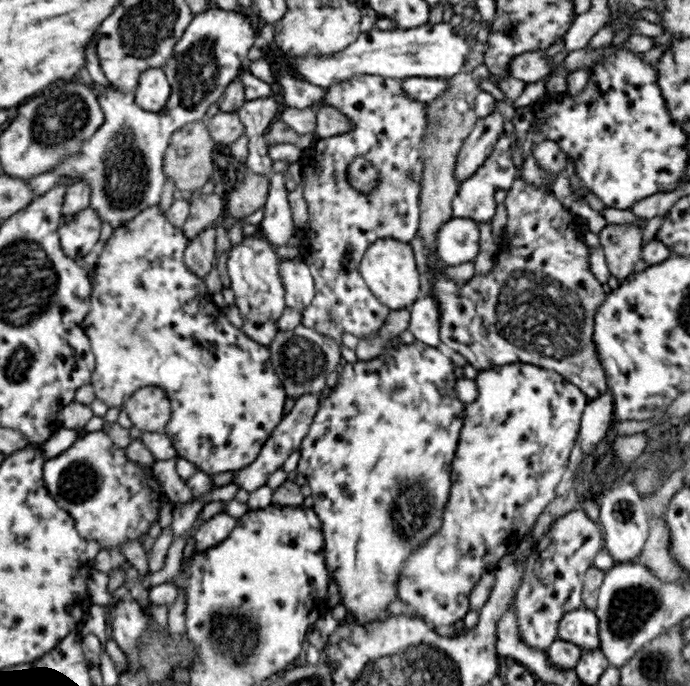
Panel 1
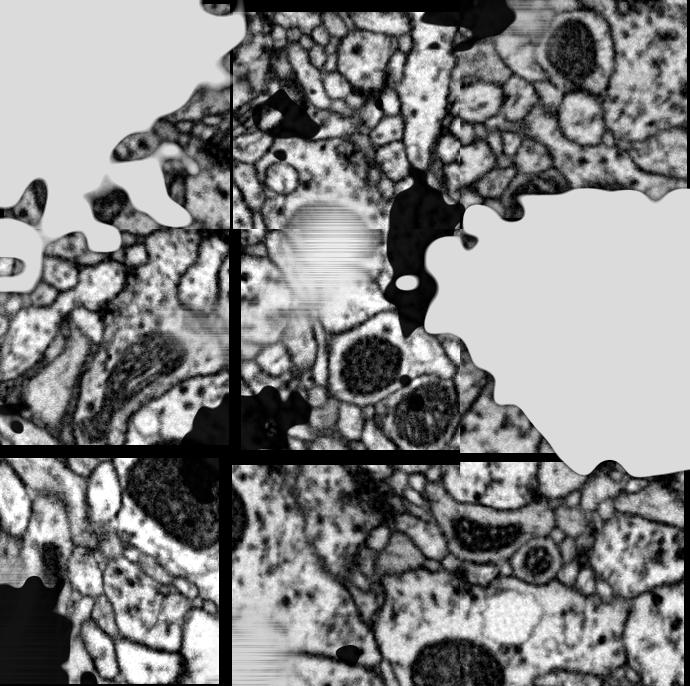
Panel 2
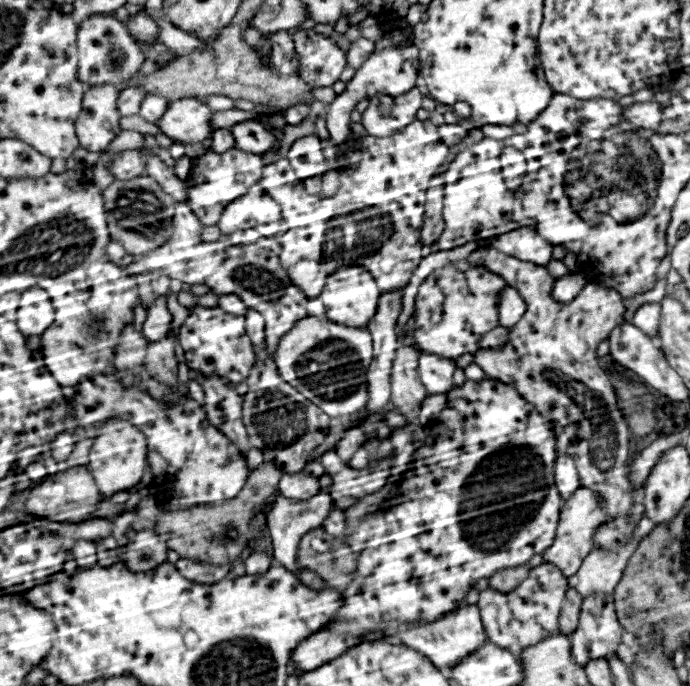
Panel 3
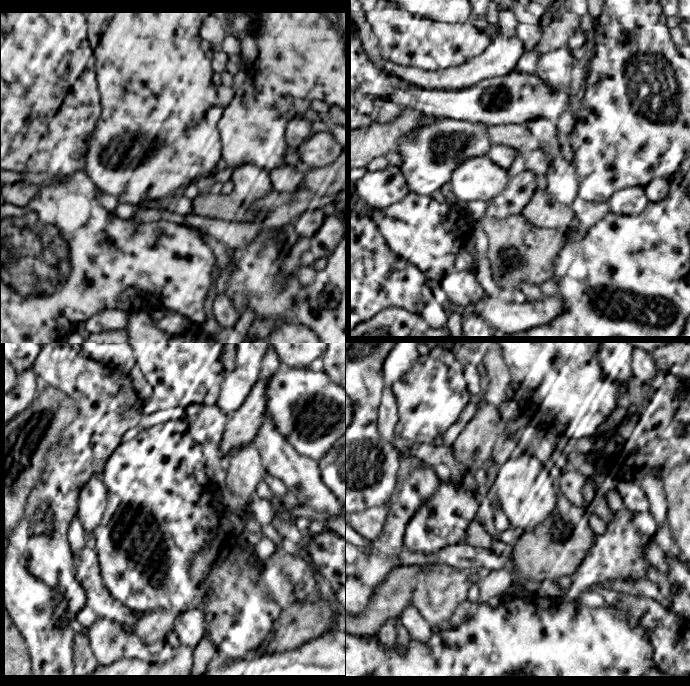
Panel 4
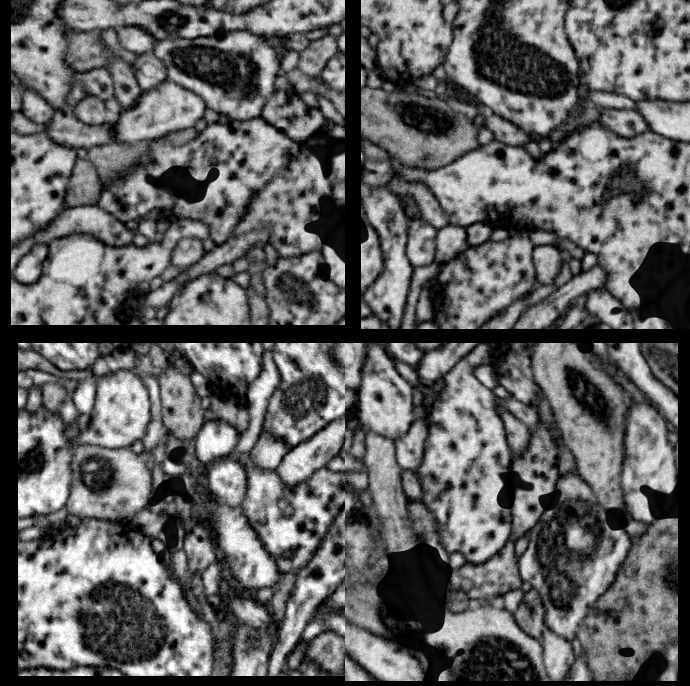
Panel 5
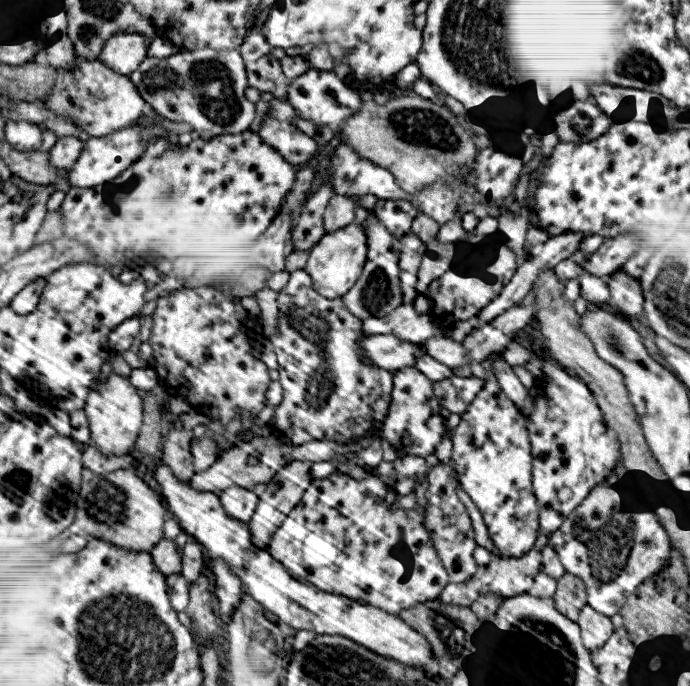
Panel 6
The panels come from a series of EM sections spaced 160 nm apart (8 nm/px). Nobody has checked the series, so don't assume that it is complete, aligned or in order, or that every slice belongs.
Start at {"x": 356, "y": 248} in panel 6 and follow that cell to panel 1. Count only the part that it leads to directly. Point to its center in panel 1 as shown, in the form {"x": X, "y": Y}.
{"x": 388, "y": 267}

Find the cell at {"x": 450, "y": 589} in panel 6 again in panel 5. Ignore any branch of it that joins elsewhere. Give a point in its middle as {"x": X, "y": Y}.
{"x": 498, "y": 575}

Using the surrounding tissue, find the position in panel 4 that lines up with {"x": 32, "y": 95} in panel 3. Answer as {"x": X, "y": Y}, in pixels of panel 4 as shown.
{"x": 613, "y": 144}

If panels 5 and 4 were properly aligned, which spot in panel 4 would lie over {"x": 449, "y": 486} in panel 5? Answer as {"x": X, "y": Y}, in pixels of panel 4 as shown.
{"x": 170, "y": 529}

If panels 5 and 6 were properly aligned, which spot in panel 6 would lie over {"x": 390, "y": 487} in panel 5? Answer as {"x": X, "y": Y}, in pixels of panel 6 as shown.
{"x": 420, "y": 483}

